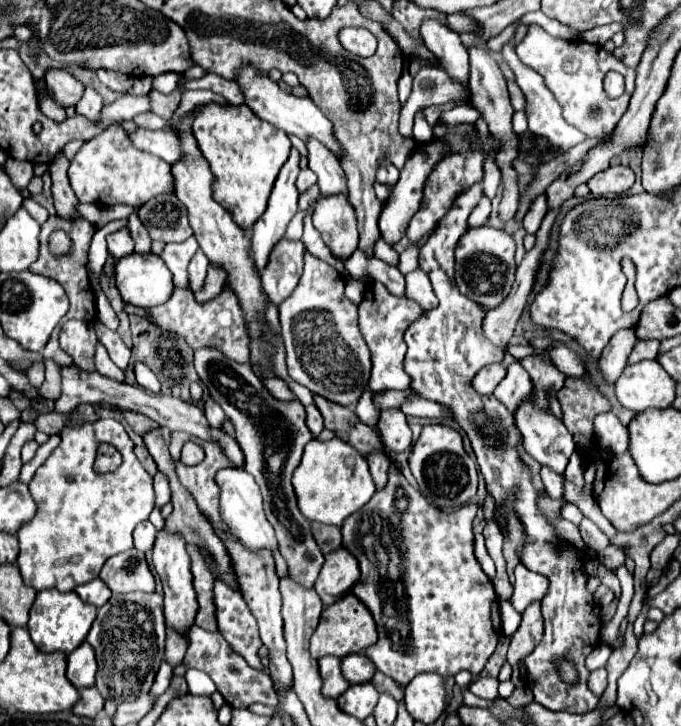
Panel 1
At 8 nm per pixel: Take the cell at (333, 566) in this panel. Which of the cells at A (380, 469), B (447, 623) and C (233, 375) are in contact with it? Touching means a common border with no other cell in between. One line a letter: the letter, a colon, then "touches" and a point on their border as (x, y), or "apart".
A: apart
B: touches (357, 561)
C: touches (319, 572)

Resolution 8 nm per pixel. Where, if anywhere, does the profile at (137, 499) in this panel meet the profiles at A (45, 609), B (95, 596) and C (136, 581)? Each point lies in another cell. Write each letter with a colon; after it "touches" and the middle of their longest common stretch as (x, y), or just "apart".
A: touches (57, 589)
B: touches (85, 582)
C: touches (112, 556)

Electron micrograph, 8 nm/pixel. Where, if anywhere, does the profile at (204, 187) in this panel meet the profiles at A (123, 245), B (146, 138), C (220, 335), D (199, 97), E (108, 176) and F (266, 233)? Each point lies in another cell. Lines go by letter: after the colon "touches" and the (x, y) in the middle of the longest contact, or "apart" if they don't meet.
A: apart
B: touches (181, 145)
C: touches (243, 319)
D: touches (180, 119)
E: touches (172, 177)
F: touches (251, 253)

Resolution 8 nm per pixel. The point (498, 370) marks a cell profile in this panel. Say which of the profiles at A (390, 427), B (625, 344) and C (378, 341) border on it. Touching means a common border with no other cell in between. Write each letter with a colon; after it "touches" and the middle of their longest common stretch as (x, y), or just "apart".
A: apart
B: apart
C: apart

